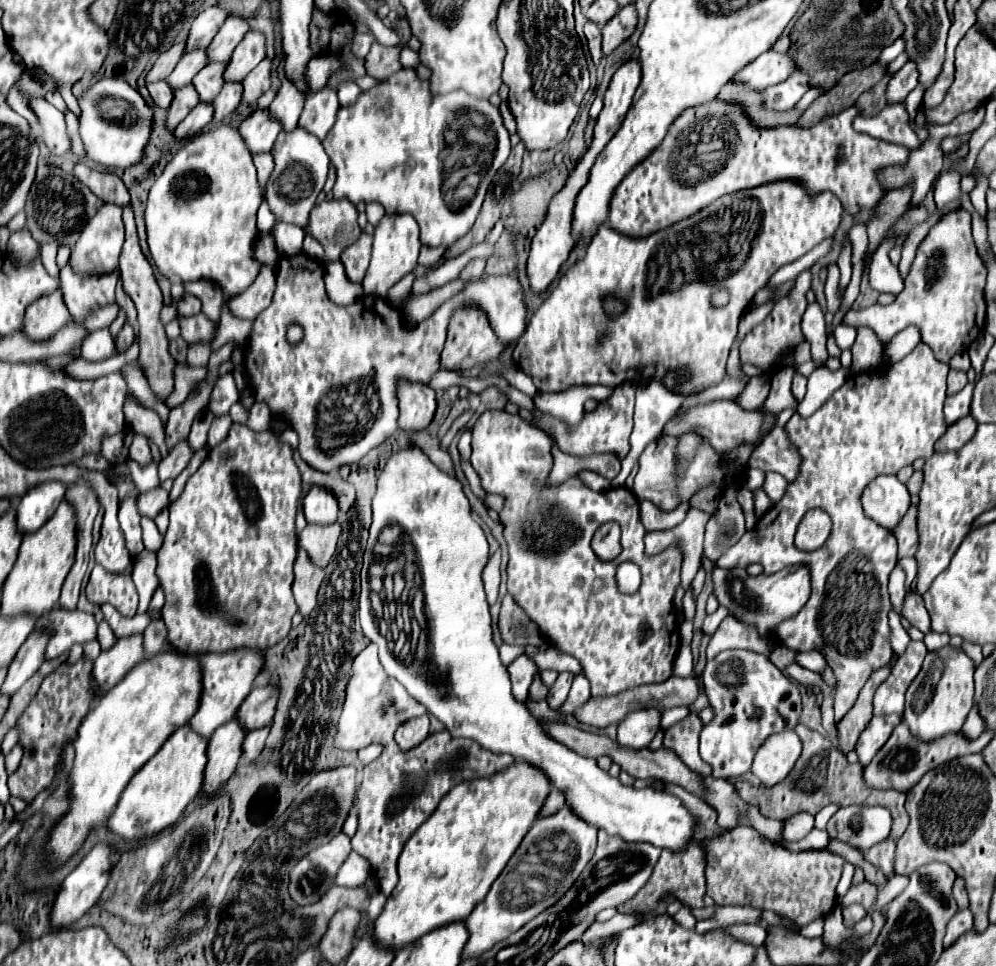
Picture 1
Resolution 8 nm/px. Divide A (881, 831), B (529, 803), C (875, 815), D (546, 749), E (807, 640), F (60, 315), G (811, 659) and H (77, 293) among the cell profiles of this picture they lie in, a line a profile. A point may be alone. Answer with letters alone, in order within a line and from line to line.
A C
B
D
E
F
G
H

